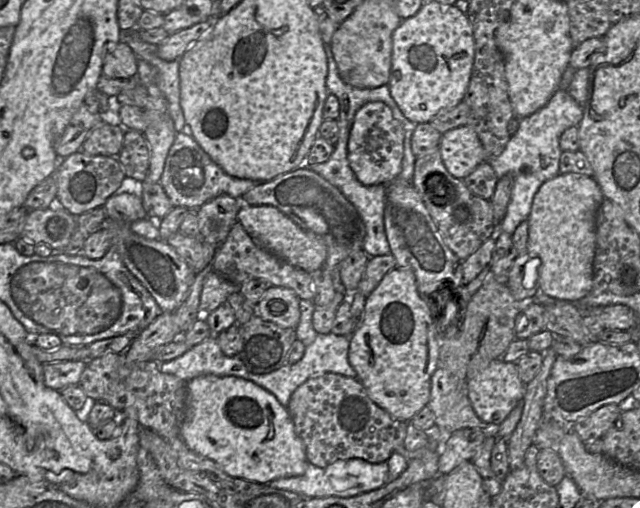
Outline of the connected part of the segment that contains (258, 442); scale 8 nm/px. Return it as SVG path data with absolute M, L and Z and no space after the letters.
M198 376L187 382L187 405L180 428L180 438L193 452L211 459L228 475L268 484L279 478L305 473L308 465L306 448L297 435L291 415L277 398L257 384L235 376Z

